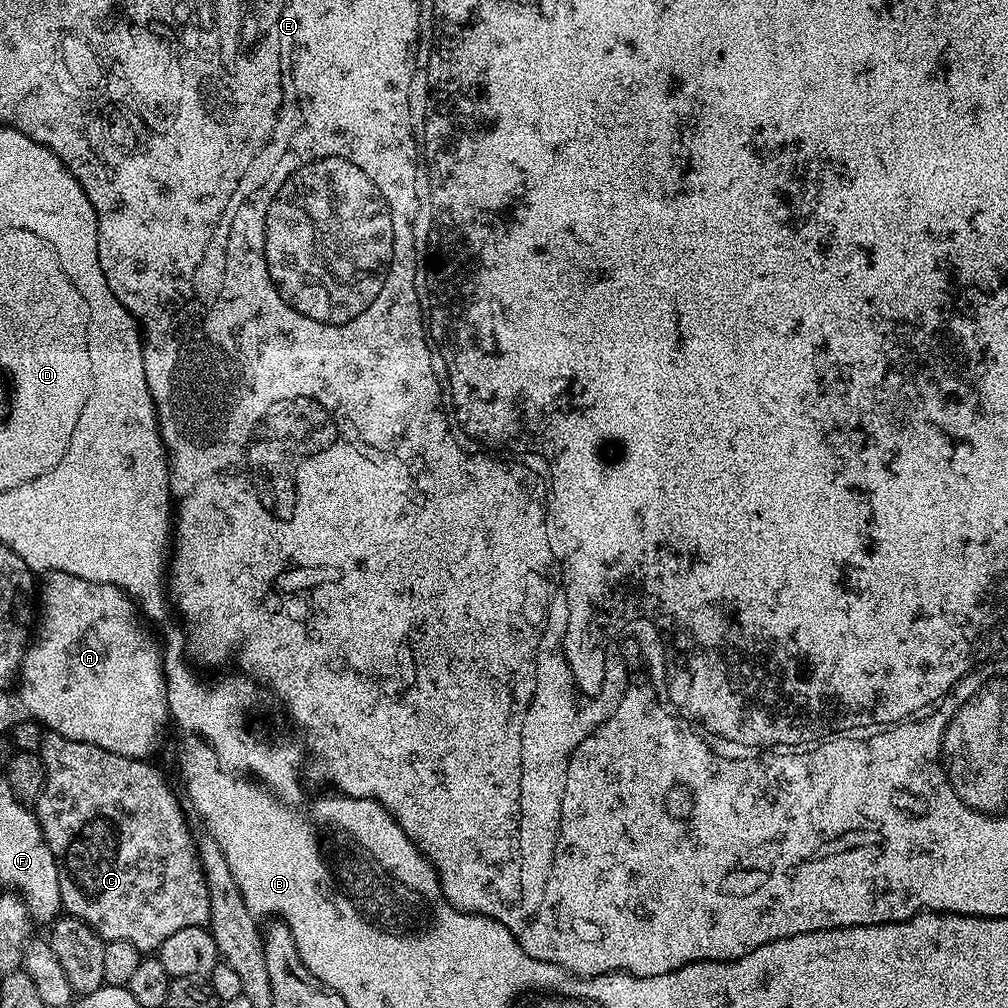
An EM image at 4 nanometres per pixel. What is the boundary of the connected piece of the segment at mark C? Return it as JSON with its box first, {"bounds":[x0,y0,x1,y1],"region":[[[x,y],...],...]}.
{"bounds":[34,734,210,954],"region":[[[55,734],[45,735],[38,753],[44,763],[44,789],[36,799],[34,811],[36,819],[40,821],[40,829],[50,846],[50,854],[54,854],[58,866],[58,886],[60,887],[60,903],[63,911],[70,916],[76,916],[82,922],[86,922],[98,933],[104,941],[117,940],[118,942],[130,942],[138,946],[141,954],[155,953],[177,930],[186,930],[186,926],[207,925],[210,918],[210,894],[206,886],[204,872],[200,869],[200,857],[198,844],[192,841],[192,832],[184,821],[184,812],[172,793],[172,788],[160,777],[160,772],[154,765],[144,760],[131,760],[125,756],[114,754],[110,750],[102,750],[93,744],[86,742],[74,742],[70,738],[62,738]]]}

